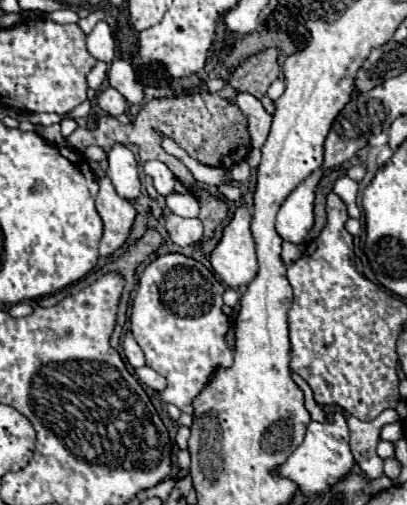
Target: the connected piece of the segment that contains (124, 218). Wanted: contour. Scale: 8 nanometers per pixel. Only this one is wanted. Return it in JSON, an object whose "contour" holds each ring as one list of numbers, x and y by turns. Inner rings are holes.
{"contour":[[102,176,100,198,96,198,96,210,104,222,104,236,100,240,100,256,114,254,130,236,136,208,126,198,120,198,108,176]]}

